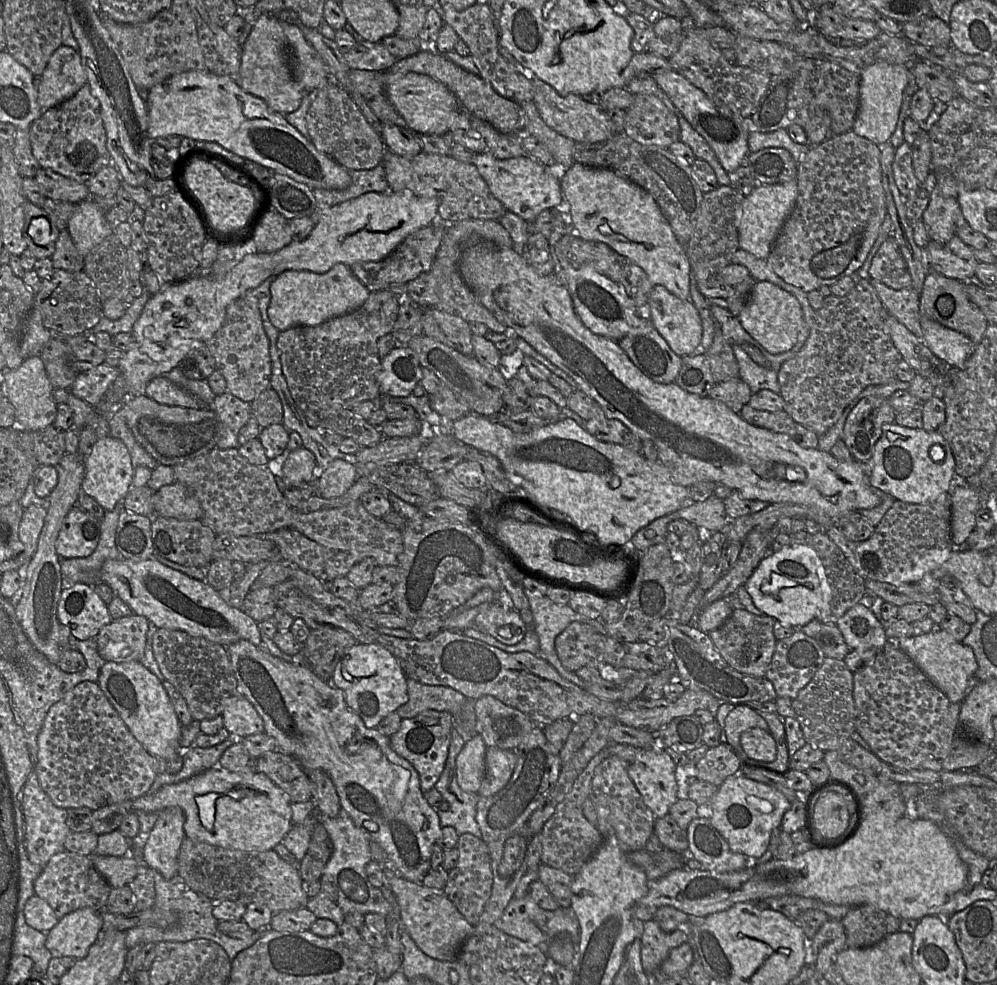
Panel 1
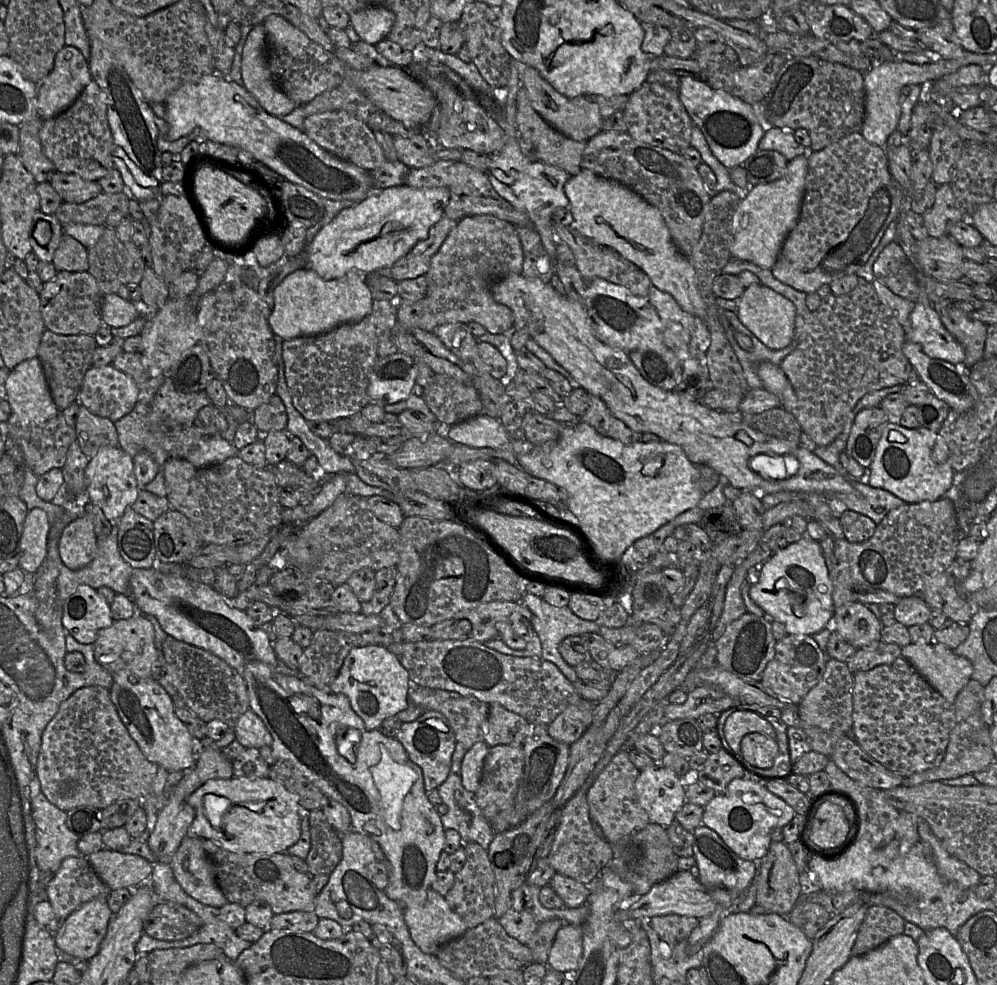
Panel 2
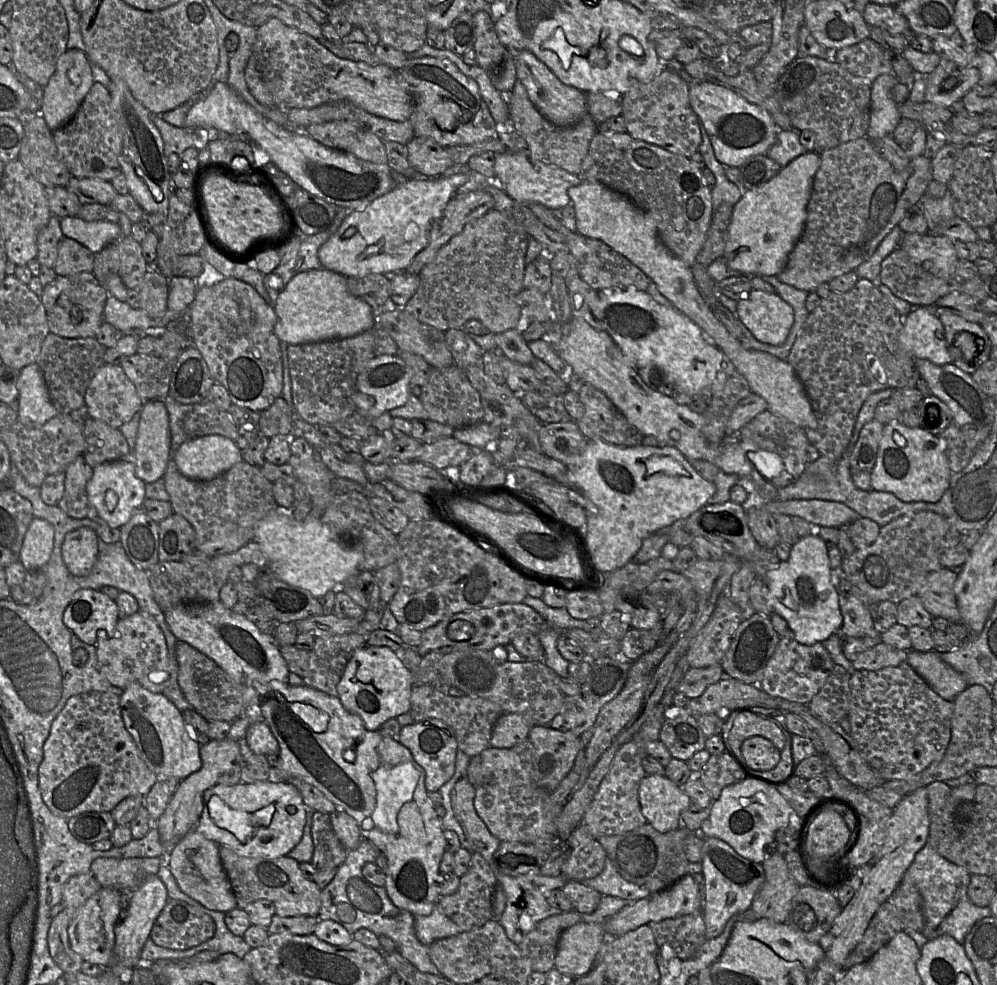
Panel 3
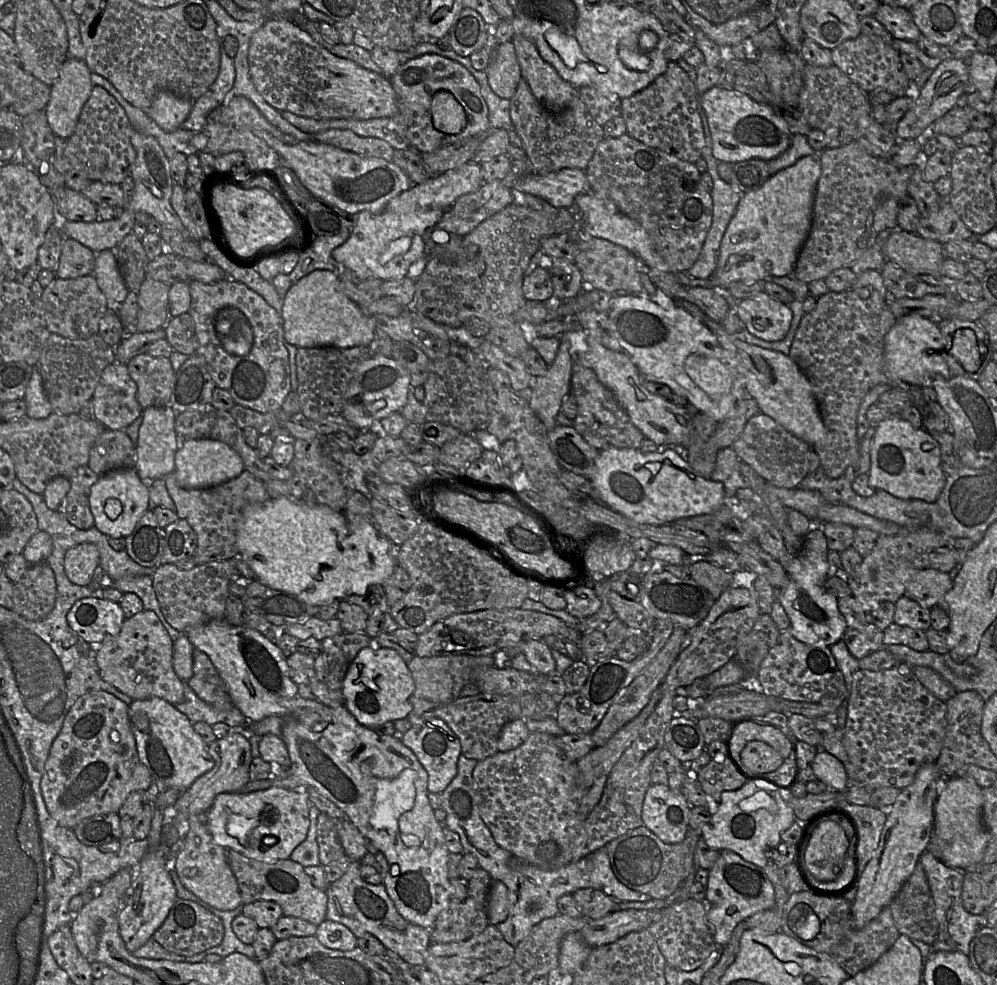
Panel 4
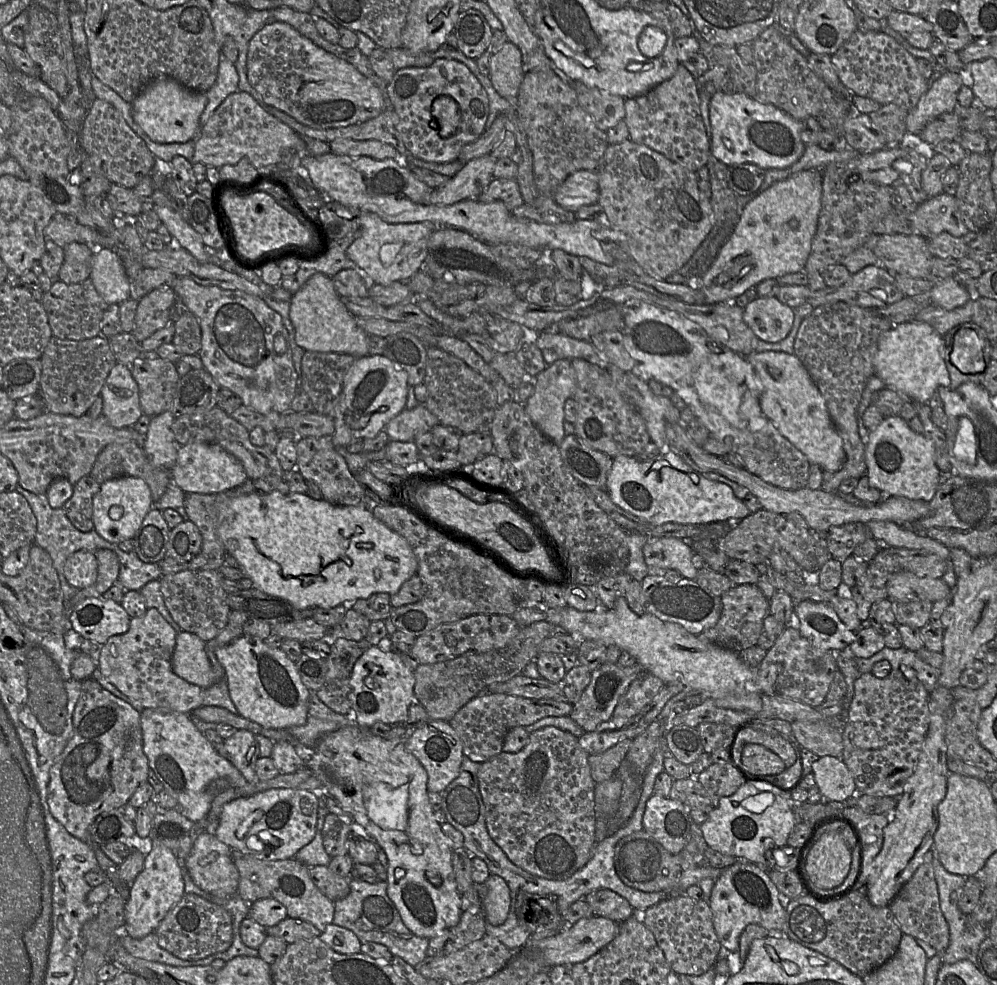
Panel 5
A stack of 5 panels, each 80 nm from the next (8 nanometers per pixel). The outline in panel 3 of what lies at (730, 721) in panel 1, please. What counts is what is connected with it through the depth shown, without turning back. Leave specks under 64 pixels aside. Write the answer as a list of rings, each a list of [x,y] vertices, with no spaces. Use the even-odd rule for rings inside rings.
[[[750,710],[732,712],[735,714],[733,725],[729,732],[728,742],[731,752],[739,763],[744,761],[741,753],[743,741],[752,736],[762,736],[770,740],[778,750],[785,745],[785,735],[773,721],[753,714]]]

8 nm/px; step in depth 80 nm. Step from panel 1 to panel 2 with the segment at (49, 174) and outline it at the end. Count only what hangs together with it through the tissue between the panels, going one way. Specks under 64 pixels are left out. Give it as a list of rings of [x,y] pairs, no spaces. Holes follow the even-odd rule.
[[[54,172],[49,183],[61,196],[63,202],[84,203],[102,193],[102,188],[96,181],[88,181],[76,174]]]

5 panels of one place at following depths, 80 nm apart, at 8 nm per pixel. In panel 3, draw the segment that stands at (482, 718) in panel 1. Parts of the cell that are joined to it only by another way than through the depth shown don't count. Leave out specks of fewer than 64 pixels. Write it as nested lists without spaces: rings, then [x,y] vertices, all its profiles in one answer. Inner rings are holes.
[[[503,713],[494,725],[490,745],[495,748],[512,748],[528,739],[530,724],[523,716]]]

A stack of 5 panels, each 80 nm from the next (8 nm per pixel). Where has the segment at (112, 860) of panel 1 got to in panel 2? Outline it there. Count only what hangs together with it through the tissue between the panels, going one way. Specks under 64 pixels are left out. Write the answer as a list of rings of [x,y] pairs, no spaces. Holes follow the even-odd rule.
[[[106,848],[92,853],[87,858],[94,871],[111,891],[142,886],[147,879],[150,879],[153,871],[153,864],[141,856]]]

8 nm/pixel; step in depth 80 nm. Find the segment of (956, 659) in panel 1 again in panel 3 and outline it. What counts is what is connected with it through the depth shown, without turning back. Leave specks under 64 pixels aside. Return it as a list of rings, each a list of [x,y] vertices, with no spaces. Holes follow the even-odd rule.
[[[935,650],[907,651],[907,662],[943,699],[954,701],[967,688],[964,676],[946,664]]]

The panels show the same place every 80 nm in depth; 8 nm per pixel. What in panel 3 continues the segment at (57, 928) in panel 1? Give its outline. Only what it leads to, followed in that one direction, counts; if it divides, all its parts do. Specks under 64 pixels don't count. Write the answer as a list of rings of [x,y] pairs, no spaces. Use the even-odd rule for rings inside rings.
[[[102,887],[74,914],[68,927],[71,948],[86,962],[98,964],[104,968],[110,967],[115,962],[115,926],[121,911],[121,891]]]

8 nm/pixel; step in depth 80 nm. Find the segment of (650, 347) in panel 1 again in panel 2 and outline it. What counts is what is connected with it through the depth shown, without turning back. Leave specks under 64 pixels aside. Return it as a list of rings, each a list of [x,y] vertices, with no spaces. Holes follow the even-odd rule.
[[[635,350],[628,356],[650,384],[668,391],[677,390],[682,376],[682,362],[673,350]]]

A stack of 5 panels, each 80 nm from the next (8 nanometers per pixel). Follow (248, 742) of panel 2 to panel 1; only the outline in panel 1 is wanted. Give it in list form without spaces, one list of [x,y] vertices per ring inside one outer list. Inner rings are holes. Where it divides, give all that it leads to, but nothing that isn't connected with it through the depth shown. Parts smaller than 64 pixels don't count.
[[[245,697],[228,704],[221,715],[224,727],[237,739],[265,732],[261,716]]]

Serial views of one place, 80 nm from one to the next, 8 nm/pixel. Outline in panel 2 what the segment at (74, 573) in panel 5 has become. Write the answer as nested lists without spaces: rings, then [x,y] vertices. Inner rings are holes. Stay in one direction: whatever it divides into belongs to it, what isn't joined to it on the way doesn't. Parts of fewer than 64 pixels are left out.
[[[84,514],[64,527],[58,543],[59,555],[69,569],[78,570],[92,562],[98,545],[94,524]]]

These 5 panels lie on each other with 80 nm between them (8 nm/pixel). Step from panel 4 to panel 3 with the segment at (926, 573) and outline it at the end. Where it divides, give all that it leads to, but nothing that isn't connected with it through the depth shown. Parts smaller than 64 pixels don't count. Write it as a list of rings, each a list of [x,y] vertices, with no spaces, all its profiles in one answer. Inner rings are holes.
[[[949,568],[932,571],[922,580],[917,593],[924,608],[932,616],[946,618],[951,623],[961,622],[954,593],[957,575],[957,571]]]

